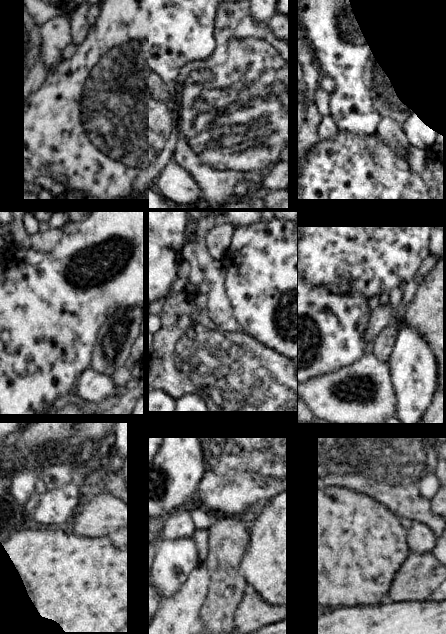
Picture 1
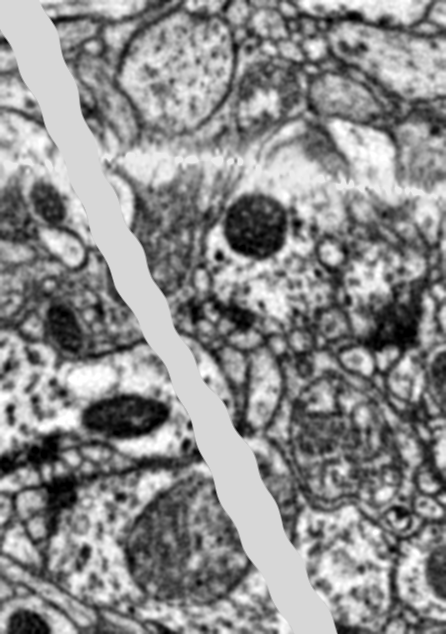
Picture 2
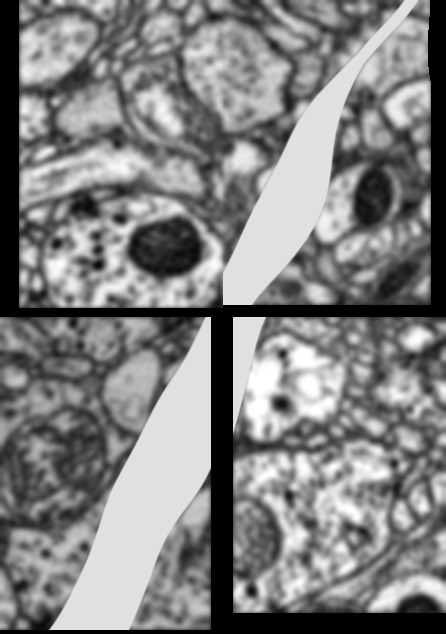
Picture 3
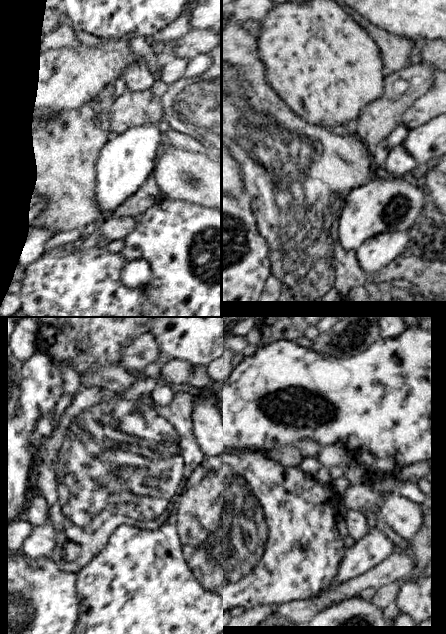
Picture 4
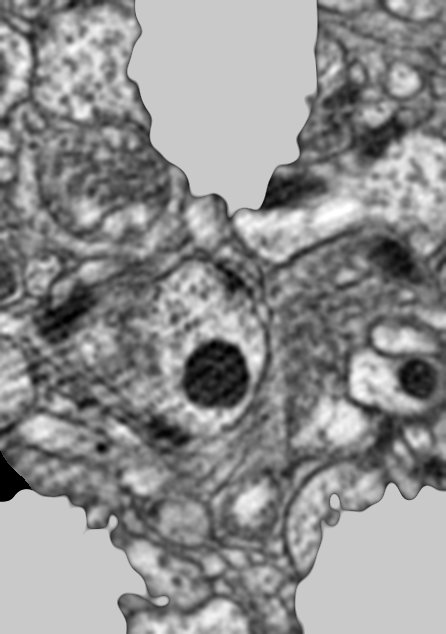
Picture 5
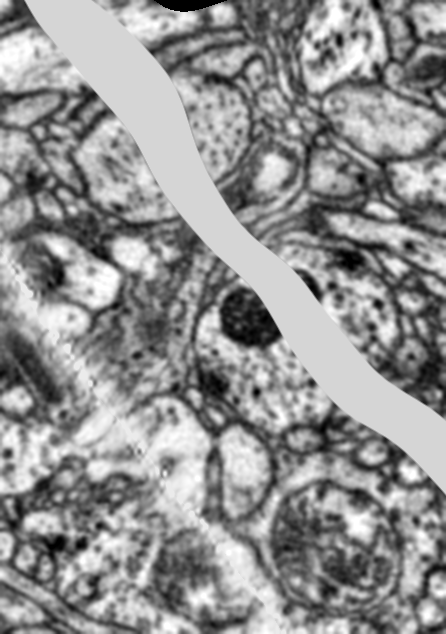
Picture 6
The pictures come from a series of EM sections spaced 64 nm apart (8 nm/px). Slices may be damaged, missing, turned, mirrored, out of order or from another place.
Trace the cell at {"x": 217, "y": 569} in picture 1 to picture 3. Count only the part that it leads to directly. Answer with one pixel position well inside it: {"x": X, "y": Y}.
{"x": 309, "y": 65}

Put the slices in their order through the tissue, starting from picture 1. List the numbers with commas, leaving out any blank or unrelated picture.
1, 4, 2, 5, 6, 3

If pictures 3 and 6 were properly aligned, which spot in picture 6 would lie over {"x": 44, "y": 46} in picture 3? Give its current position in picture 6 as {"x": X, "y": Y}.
{"x": 369, "y": 107}

